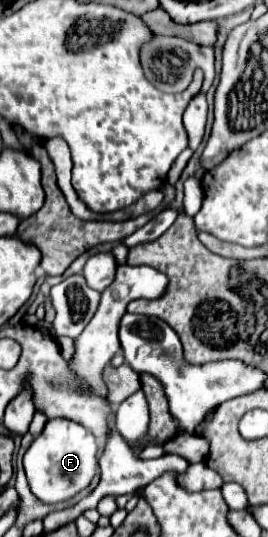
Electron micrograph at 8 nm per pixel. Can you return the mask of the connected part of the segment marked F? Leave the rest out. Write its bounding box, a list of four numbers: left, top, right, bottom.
[23,419,97,503]

